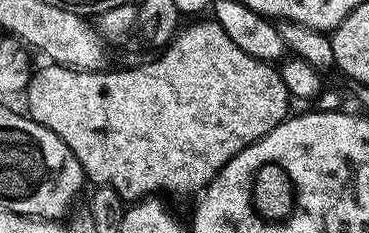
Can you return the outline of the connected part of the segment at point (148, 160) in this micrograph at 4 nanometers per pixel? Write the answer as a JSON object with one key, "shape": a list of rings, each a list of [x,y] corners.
{"shape":[[[197,19],[194,20],[197,21],[194,25],[187,26],[188,24],[186,24],[184,27],[178,28],[172,41],[164,46],[162,53],[165,54],[162,57],[157,57],[154,61],[147,62],[146,65],[137,65],[134,69],[121,69],[118,73],[89,72],[85,69],[73,69],[65,65],[45,63],[42,69],[40,66],[34,72],[33,77],[29,80],[29,87],[23,94],[26,105],[24,108],[27,110],[28,116],[32,117],[35,123],[55,131],[55,135],[59,135],[59,139],[63,139],[63,143],[67,147],[71,147],[75,159],[79,159],[79,163],[83,167],[86,178],[94,186],[110,185],[115,191],[119,191],[119,195],[125,198],[126,202],[132,203],[150,195],[160,194],[160,189],[165,193],[200,194],[205,186],[212,183],[215,175],[235,154],[267,136],[280,121],[284,121],[291,113],[291,109],[289,109],[291,98],[280,72],[270,62],[255,59],[251,55],[247,55],[247,51],[239,51],[239,47],[235,43],[231,43],[227,31],[223,31],[223,27],[218,21],[201,20],[205,19]]]}

